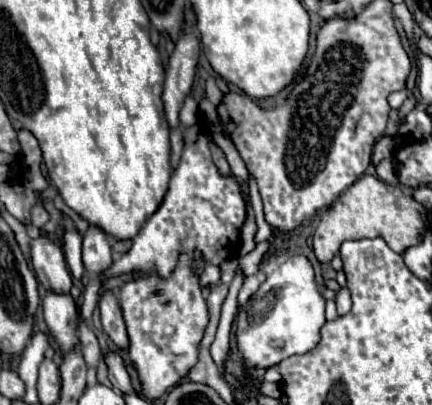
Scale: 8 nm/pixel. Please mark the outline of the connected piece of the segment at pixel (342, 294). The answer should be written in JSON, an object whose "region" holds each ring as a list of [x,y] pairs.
{"region":[[[345,286],[335,294],[335,304],[337,304],[337,312],[341,316],[351,310],[351,296],[349,296],[349,290]]]}

